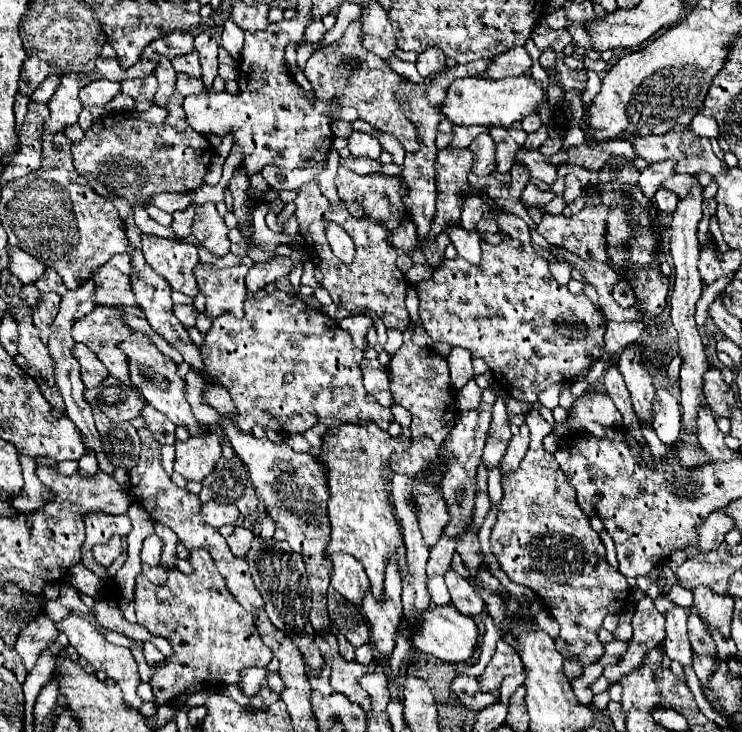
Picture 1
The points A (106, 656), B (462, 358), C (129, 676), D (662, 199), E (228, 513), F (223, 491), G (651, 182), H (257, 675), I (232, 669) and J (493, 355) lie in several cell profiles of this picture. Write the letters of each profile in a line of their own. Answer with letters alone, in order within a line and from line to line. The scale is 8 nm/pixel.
A C
B
D
E
F
G
H
I
J

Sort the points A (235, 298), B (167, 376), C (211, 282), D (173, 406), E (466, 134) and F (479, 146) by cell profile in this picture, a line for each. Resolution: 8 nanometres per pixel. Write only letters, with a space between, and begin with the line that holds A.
A C
B D
E
F

